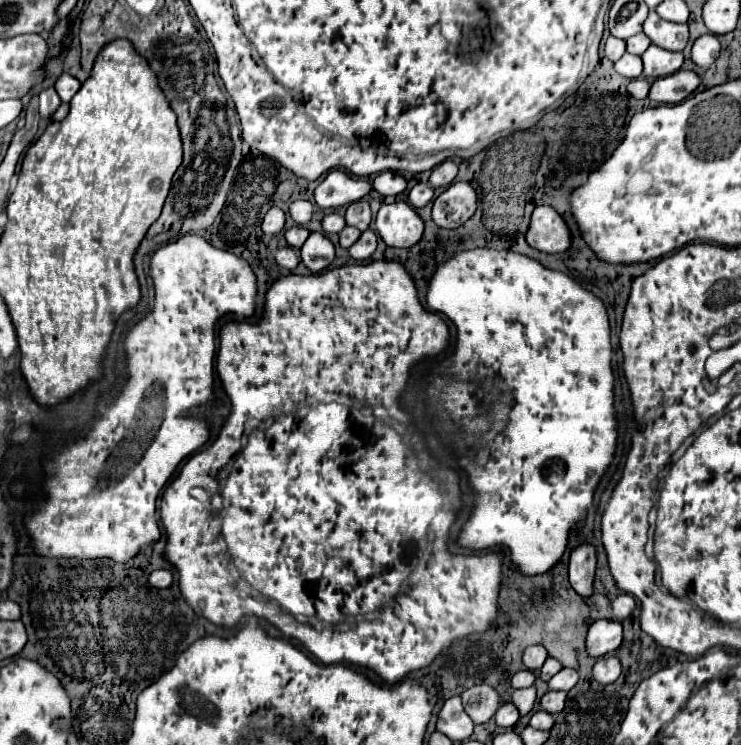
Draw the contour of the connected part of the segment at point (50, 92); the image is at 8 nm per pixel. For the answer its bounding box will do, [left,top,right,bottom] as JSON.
[39,88,61,120]

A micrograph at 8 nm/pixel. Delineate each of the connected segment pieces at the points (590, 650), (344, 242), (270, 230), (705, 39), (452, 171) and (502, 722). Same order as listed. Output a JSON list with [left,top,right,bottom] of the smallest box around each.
[[587,620,621,658],[339,226,361,248],[261,208,285,234],[691,34,719,68],[429,160,457,188],[495,702,519,728]]

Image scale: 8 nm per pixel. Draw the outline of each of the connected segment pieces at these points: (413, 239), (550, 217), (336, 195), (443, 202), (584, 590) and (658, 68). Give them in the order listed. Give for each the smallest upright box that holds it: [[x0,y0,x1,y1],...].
[[375,202,423,248],[525,206,571,254],[315,170,371,208],[433,182,477,228],[569,542,595,596],[643,44,683,78]]

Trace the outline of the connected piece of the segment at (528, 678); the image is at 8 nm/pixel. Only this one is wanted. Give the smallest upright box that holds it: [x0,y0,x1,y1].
[511,670,535,688]

